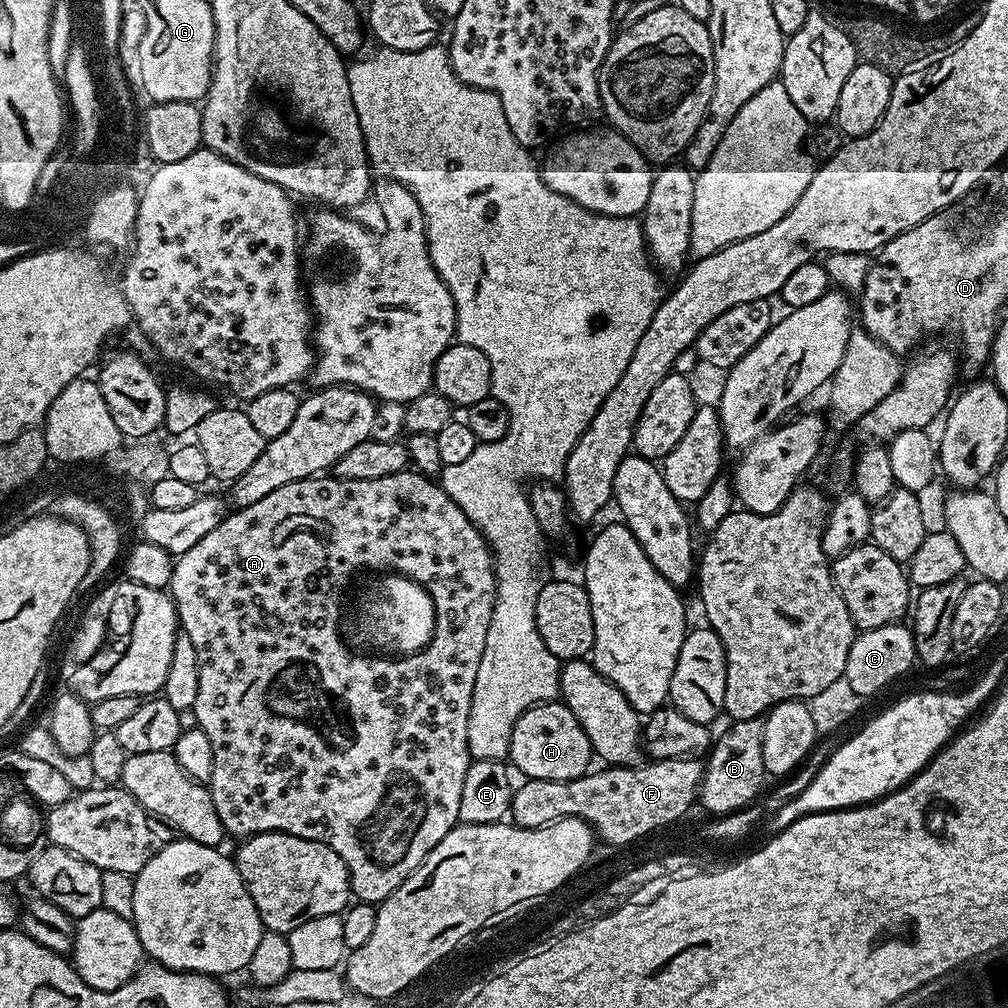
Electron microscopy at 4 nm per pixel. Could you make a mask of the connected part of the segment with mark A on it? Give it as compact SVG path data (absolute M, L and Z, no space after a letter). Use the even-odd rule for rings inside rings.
M405 470L398 474L386 474L382 478L370 478L369 480L324 479L328 478L309 478L298 482L290 482L286 486L278 486L278 490L274 490L274 494L266 494L266 498L262 498L245 508L236 508L229 511L220 524L214 526L214 530L210 530L210 534L206 534L206 538L202 538L202 542L190 546L190 550L186 550L180 556L175 557L172 565L170 595L172 601L176 604L179 627L186 634L190 634L190 642L194 642L194 650L198 650L198 698L194 711L200 724L199 728L206 734L206 738L210 738L210 750L214 750L214 774L210 781L210 791L214 798L214 810L218 810L218 818L222 822L225 833L229 837L247 838L257 836L260 832L285 832L286 834L294 834L298 838L328 844L330 850L334 850L338 854L338 858L342 858L342 862L346 862L346 870L350 874L350 882L352 883L353 897L365 904L379 906L387 896L394 894L394 890L398 890L398 886L402 886L404 879L425 860L430 854L430 850L434 850L434 846L438 846L438 842L442 842L442 838L446 838L449 830L456 827L459 821L462 785L466 782L466 770L472 765L474 759L468 749L468 715L472 705L478 666L482 662L482 650L486 650L486 630L490 630L490 618L494 610L496 570L492 550L485 542L484 535L474 526L474 522L470 522L470 518L466 518L466 514L462 514L460 507L446 495L439 483L435 479L425 476L423 472ZM367 568L372 572L385 571L384 573L389 572L407 576L409 580L414 581L415 584L421 584L428 591L436 611L436 617L434 618L432 636L425 648L421 648L419 652L410 652L407 656L396 656L395 658L381 658L376 654L359 656L358 653L351 652L348 649L347 642L340 637L340 603L344 600L344 591L348 588L348 579L355 572L364 572Z

